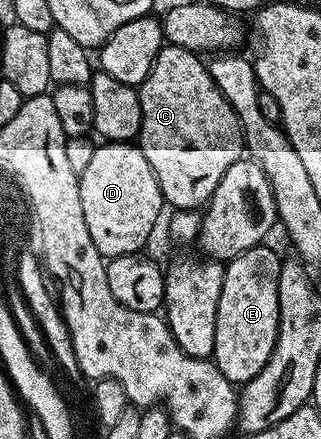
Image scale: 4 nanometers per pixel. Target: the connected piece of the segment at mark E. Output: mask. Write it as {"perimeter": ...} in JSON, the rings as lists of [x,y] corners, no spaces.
{"perimeter":[[[268,245],[251,247],[246,249],[246,253],[227,260],[222,277],[222,297],[218,297],[218,321],[214,325],[212,359],[233,385],[249,383],[260,372],[262,365],[270,361],[278,333],[278,277],[281,262],[281,256],[276,256]]]}

